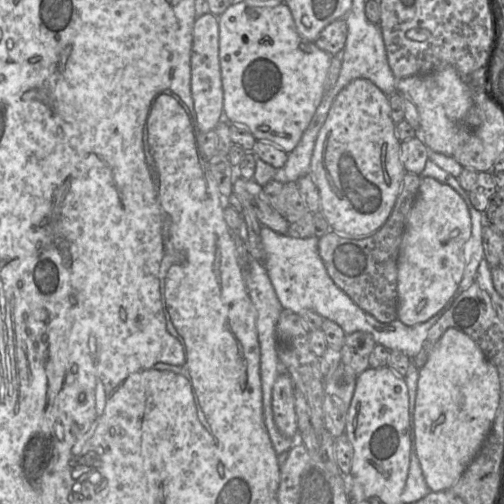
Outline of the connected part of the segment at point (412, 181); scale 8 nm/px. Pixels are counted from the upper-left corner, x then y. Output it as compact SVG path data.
M406 173L400 193L396 199L389 218L384 225L373 234L364 238L351 238L334 231L330 231L322 238L319 238L319 255L331 279L354 301L355 304L382 323L390 323L397 319L397 280L400 245L406 226L407 216L418 196L421 179L422 176L420 175Z

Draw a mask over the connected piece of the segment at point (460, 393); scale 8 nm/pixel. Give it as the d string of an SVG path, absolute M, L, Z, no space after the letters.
M448 329L431 351L426 364L419 370L415 408L413 415L413 449L419 459L425 481L433 492L449 490L461 477L467 466L479 452L496 415L500 401L500 380L497 369L490 363L476 342L457 329Z

